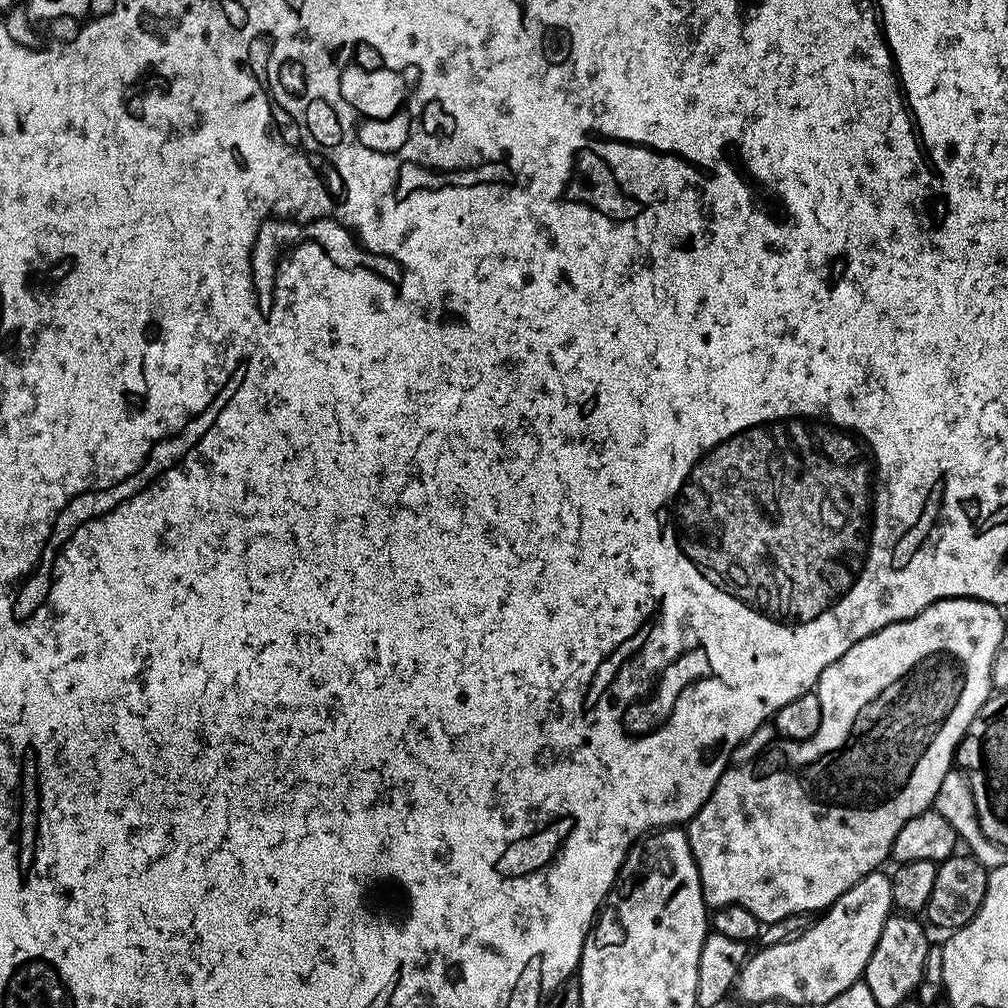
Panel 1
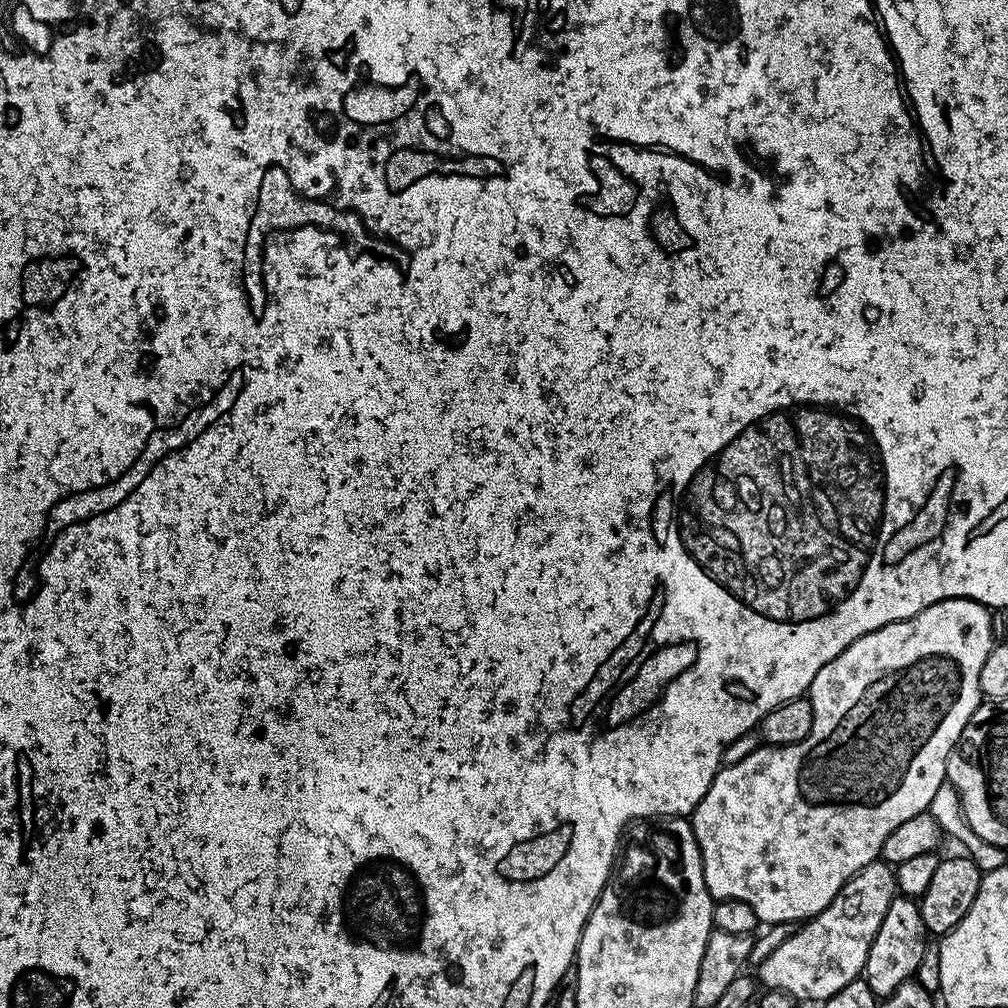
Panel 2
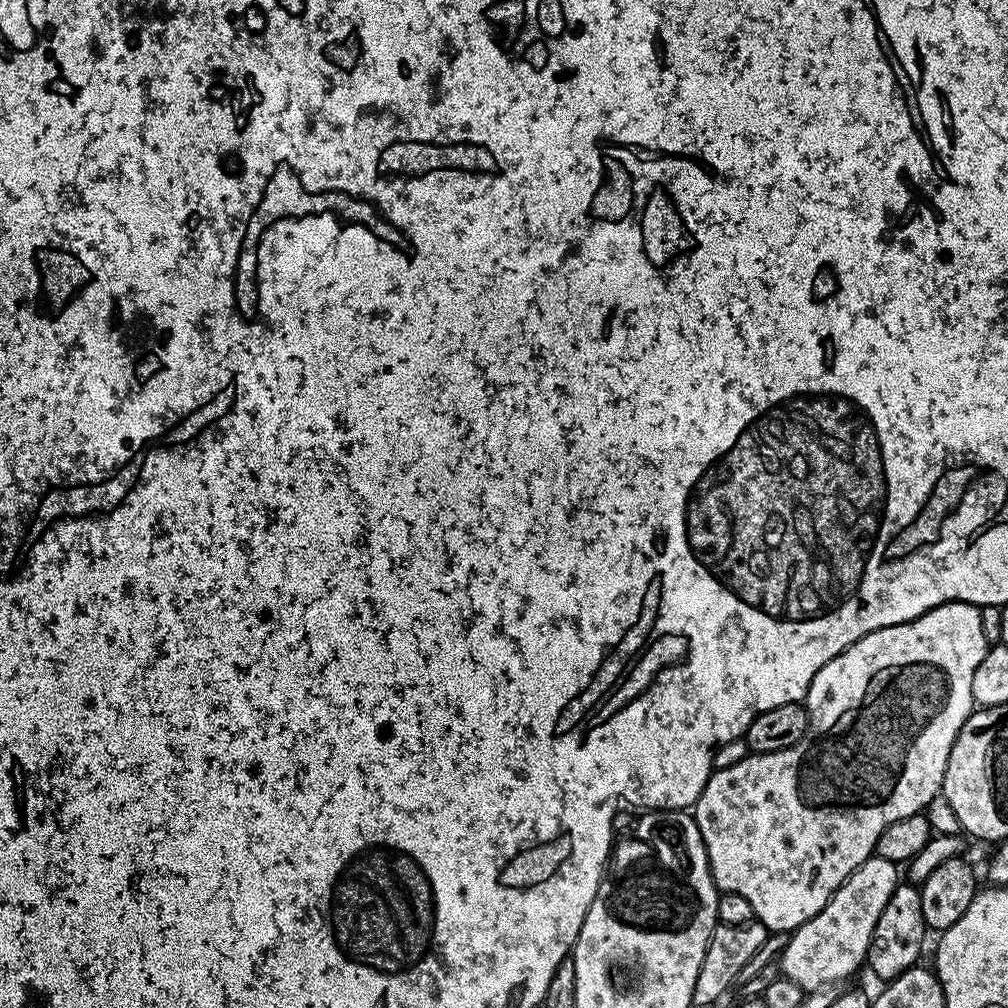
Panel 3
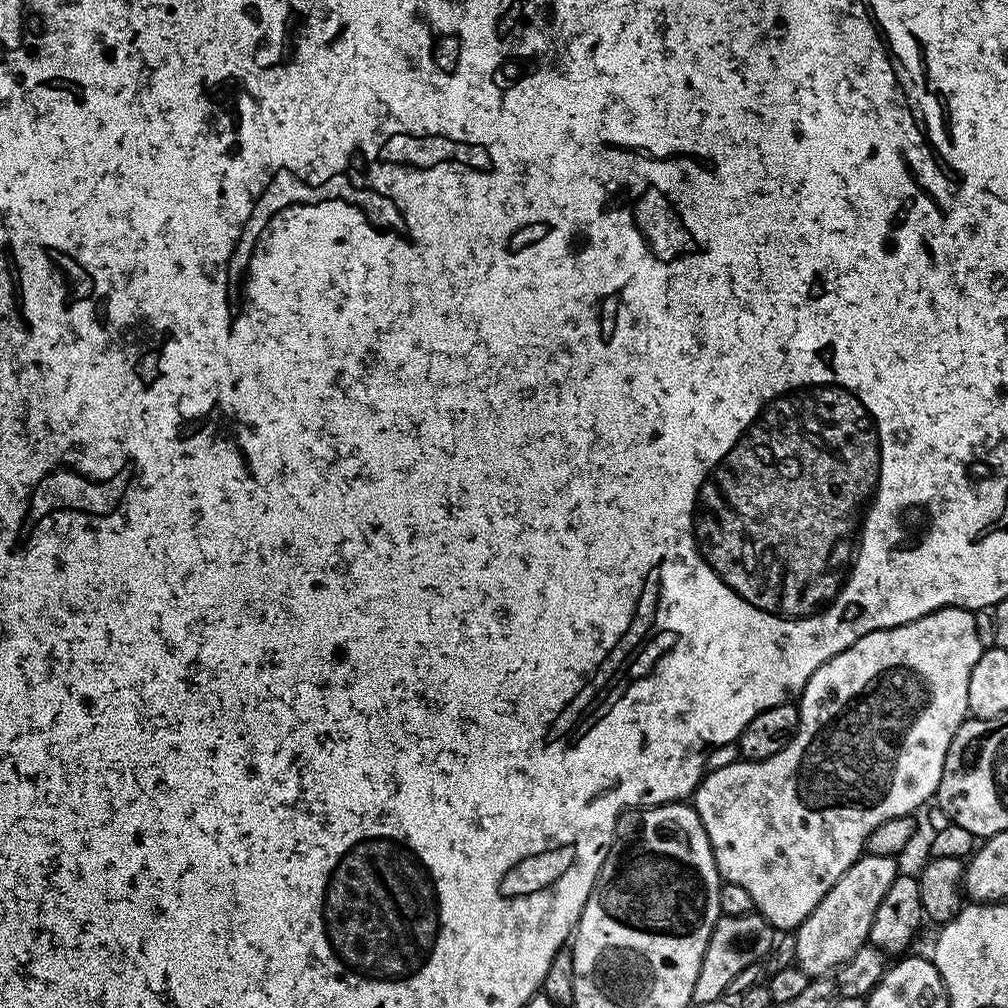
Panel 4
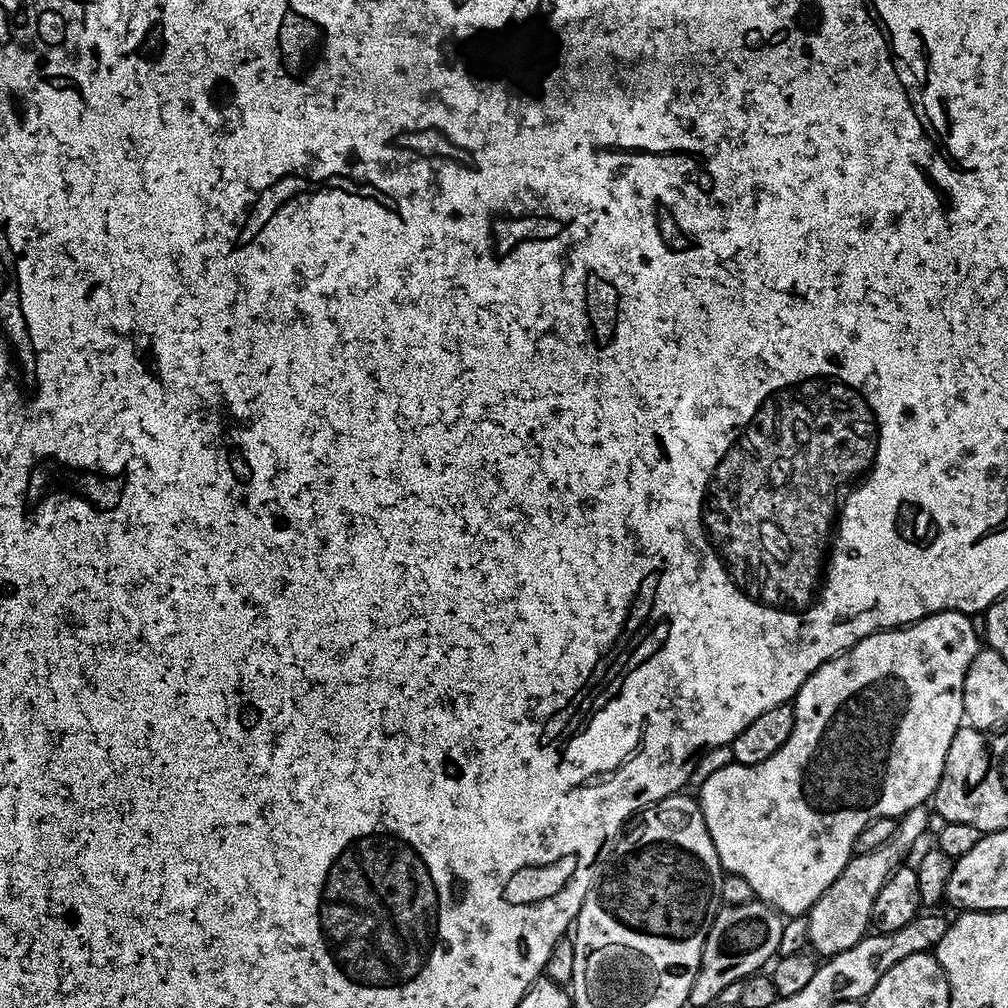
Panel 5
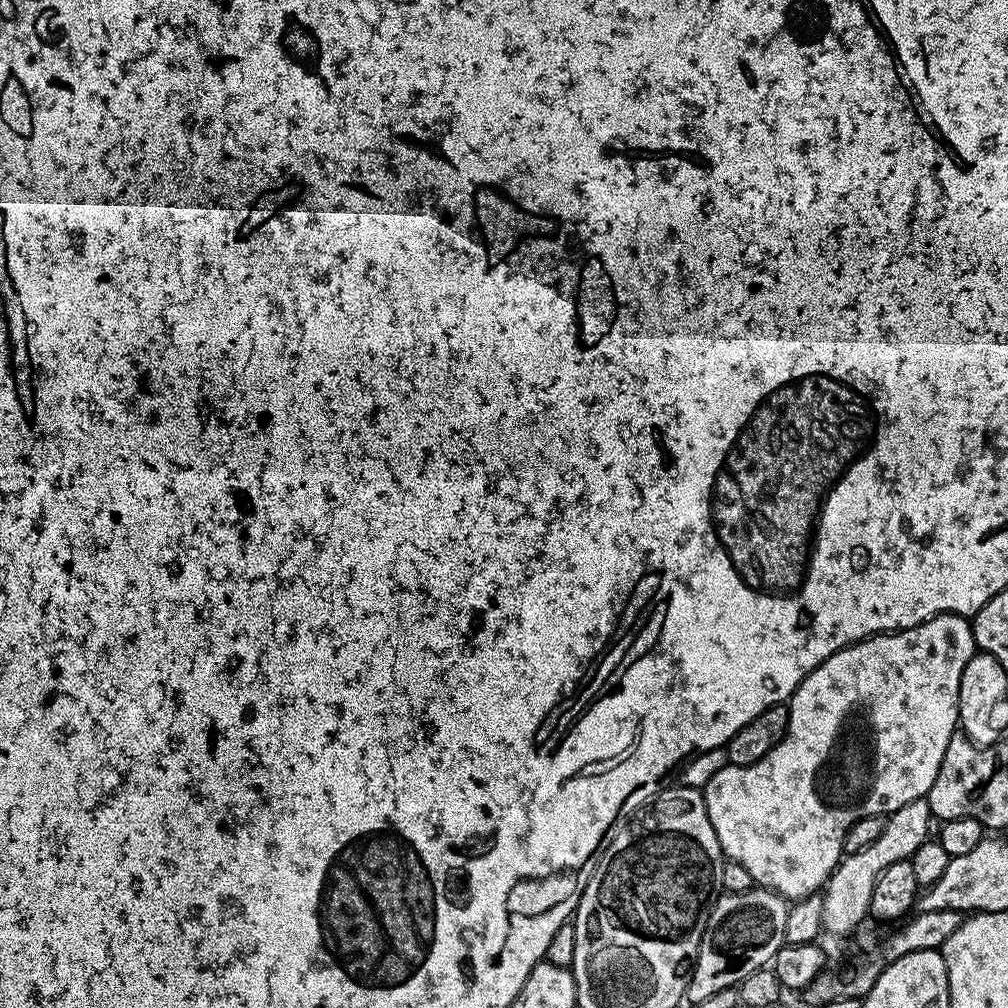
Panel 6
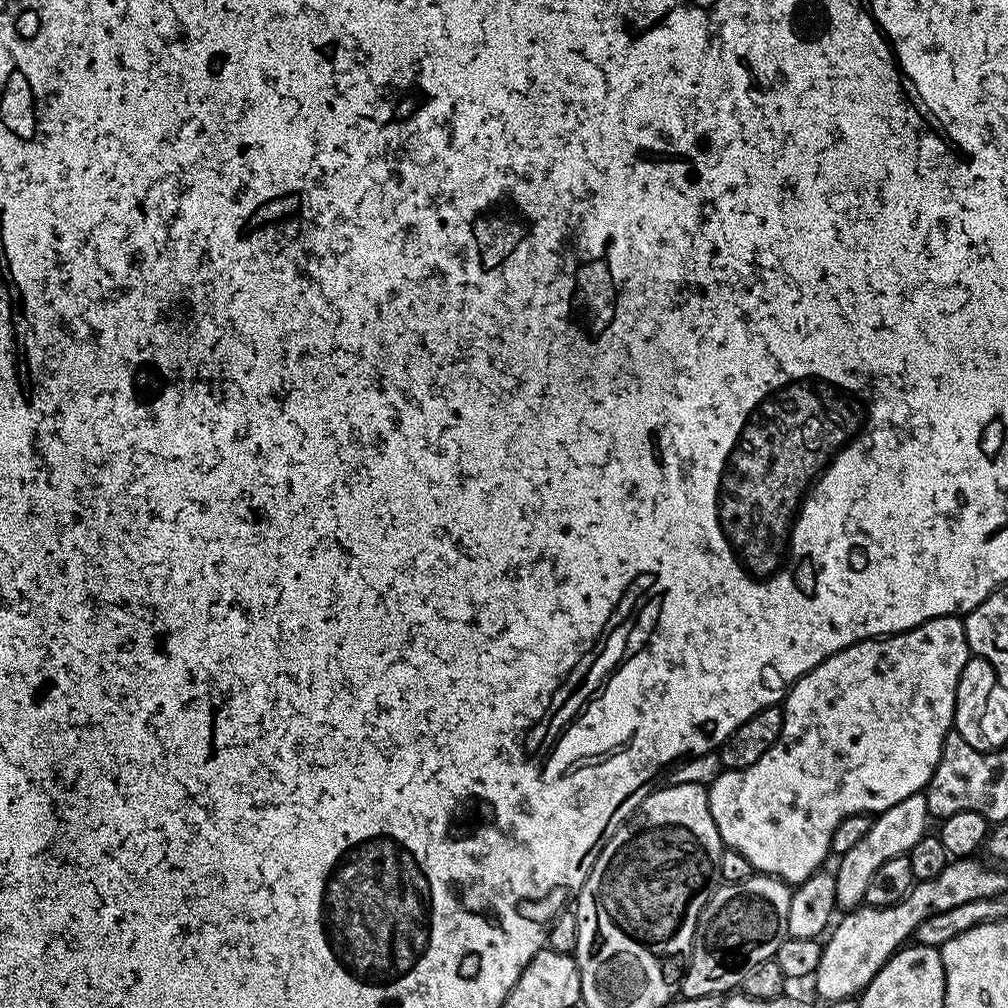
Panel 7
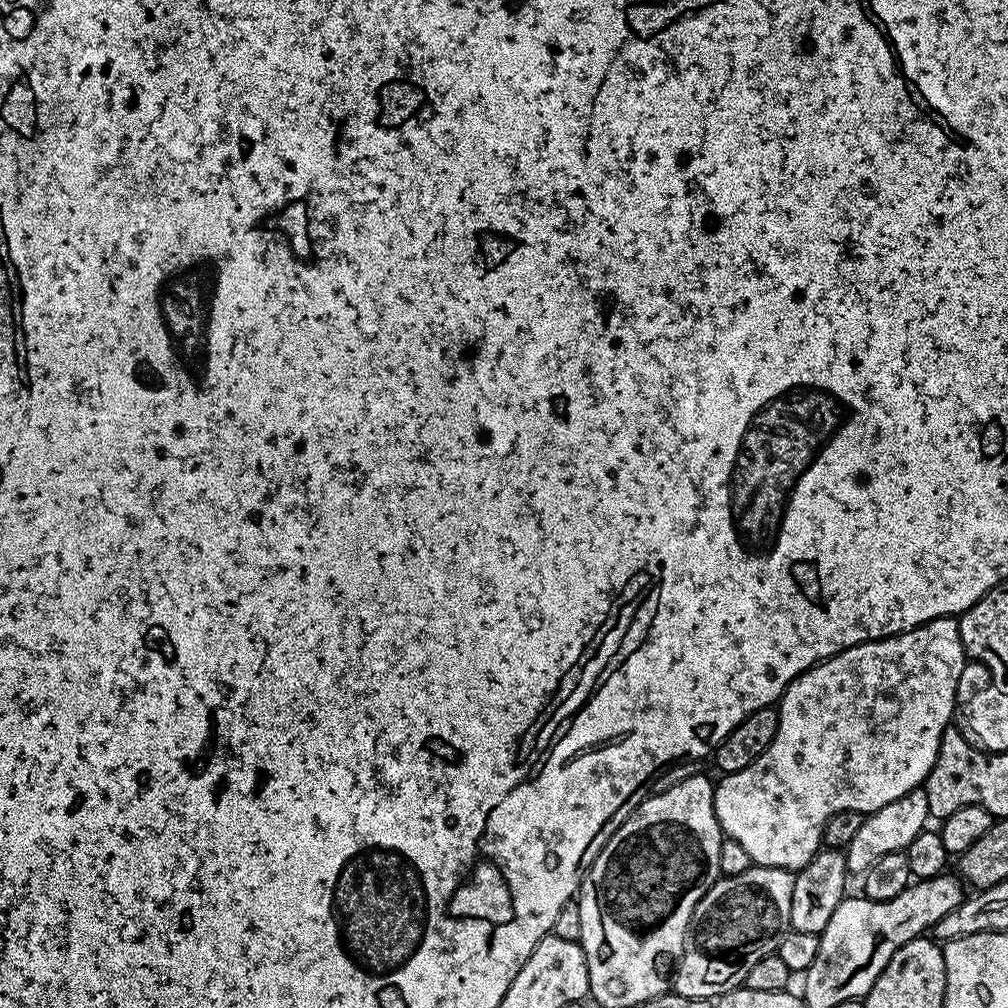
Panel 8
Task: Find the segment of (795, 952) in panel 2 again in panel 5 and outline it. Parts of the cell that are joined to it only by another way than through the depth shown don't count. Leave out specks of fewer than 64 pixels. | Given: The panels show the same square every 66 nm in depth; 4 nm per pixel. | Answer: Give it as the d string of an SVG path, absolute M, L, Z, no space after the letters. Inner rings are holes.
M921 806L911 808L896 820L894 834L878 850L870 850L866 854L855 854L847 866L838 874L838 878L818 898L812 911L807 913L808 941L811 951L827 958L842 950L850 950L869 931L872 924L874 898L878 898L878 890L882 890L882 882L901 863L900 860L920 840L920 835L928 832L929 809Z

